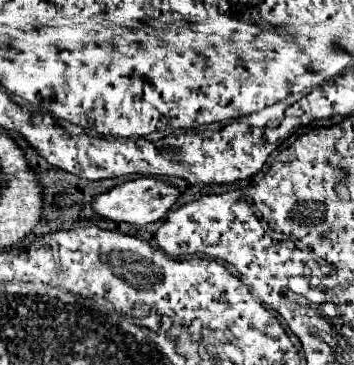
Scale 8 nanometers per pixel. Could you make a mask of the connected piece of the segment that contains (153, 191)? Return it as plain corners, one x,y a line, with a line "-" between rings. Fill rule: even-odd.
137,178
137,180
129,180
123,184
117,184
115,188
111,188
105,194
99,194
93,202
91,208
95,210
97,216
105,218
105,220
113,220
113,222
129,222
135,226
143,226
143,224
151,224
161,220
169,208
175,204
179,196
179,190
163,180
157,178

